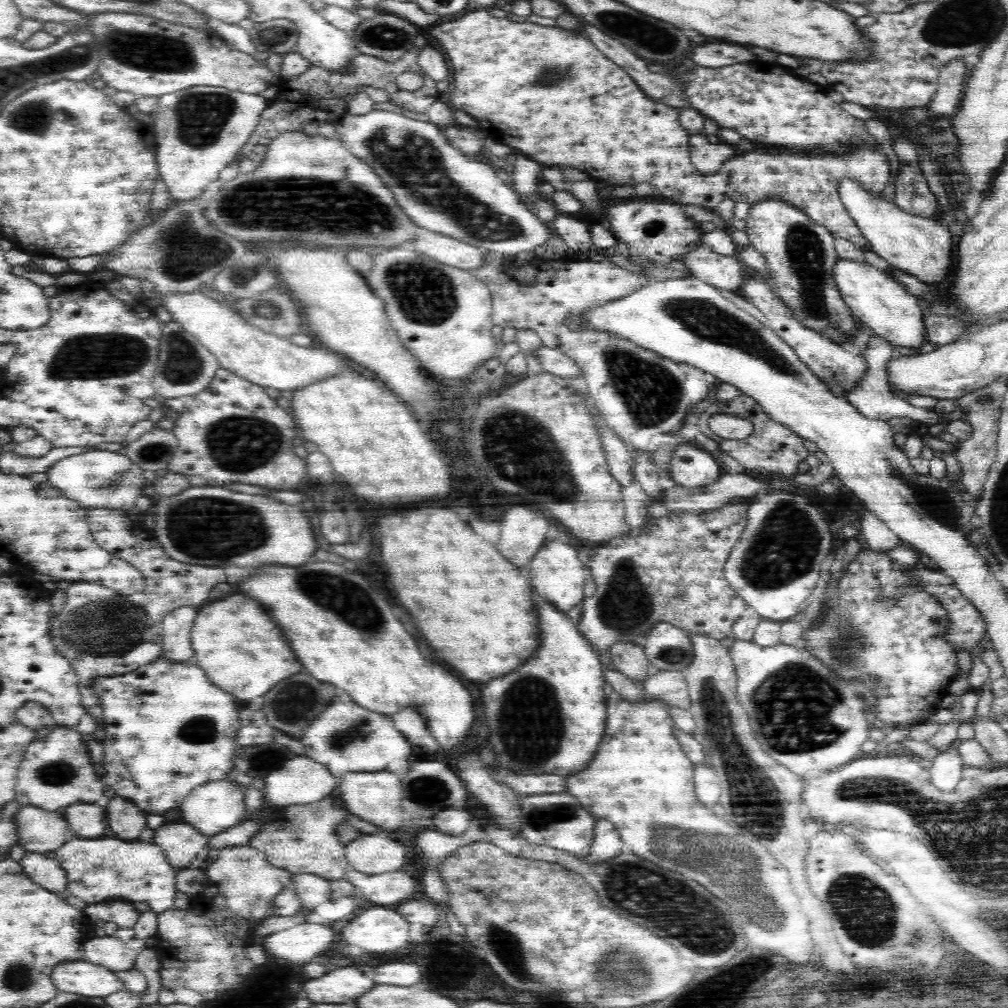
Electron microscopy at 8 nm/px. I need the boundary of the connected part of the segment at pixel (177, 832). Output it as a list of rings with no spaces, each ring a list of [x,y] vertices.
[[[178,819],[160,826],[155,832],[154,843],[162,848],[166,860],[179,870],[192,864],[196,854],[207,845],[209,839],[209,835]]]

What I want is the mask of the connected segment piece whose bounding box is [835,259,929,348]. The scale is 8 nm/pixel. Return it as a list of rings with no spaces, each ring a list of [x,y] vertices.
[[[840,259],[835,267],[835,280],[842,299],[858,320],[877,336],[886,339],[892,345],[918,348],[928,342],[926,323],[918,298],[906,292],[896,279],[877,267],[862,262]]]

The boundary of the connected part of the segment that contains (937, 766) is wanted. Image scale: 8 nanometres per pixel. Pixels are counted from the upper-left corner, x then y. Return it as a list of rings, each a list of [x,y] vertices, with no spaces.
[[[955,745],[948,746],[944,752],[940,751],[931,761],[929,778],[942,792],[953,791],[960,779],[966,775],[963,772],[962,756],[957,752]]]

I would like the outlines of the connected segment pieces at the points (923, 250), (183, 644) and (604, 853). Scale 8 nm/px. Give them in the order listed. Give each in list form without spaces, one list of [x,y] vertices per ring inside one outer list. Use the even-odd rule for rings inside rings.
[[[842,180],[839,191],[841,201],[869,242],[869,250],[892,264],[892,268],[898,266],[928,284],[942,282],[948,276],[952,266],[952,233],[937,217],[929,219],[908,213],[884,196],[874,198],[852,180]]]
[[[187,606],[169,612],[160,624],[160,644],[162,658],[182,664],[194,658],[191,648],[190,632],[194,626],[195,614],[198,608]]]
[[[597,819],[594,832],[594,842],[586,854],[586,861],[599,863],[617,857],[624,851],[622,840],[619,840],[618,832],[610,821]]]

